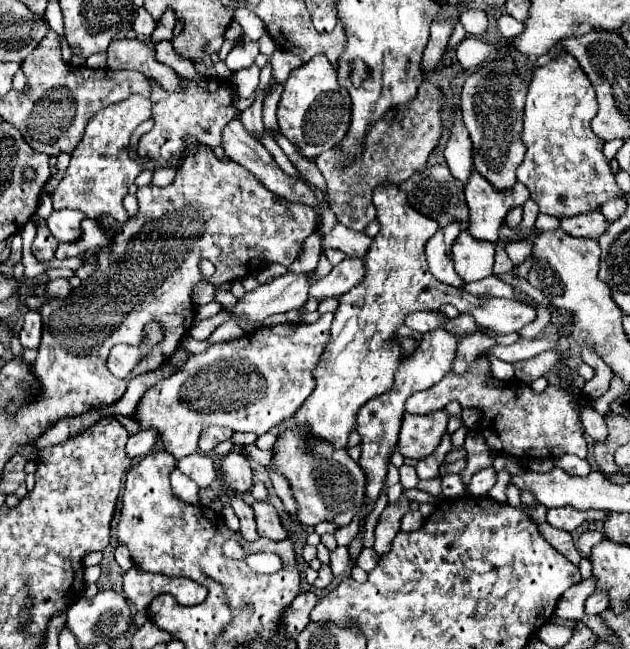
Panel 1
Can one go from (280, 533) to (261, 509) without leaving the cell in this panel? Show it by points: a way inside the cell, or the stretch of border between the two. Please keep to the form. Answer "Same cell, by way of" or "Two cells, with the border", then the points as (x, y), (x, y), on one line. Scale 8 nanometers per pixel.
Same cell, by way of (275, 519)

